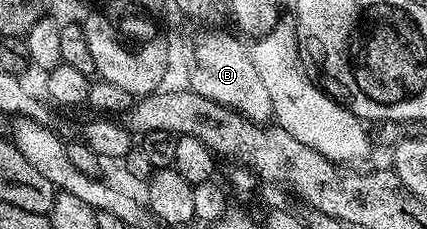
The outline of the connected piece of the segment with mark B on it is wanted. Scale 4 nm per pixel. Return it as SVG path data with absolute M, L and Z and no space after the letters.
M218 37L207 41L197 53L197 62L188 69L189 88L204 95L204 99L212 99L212 103L220 103L229 109L235 109L250 121L266 123L274 116L272 99L268 95L268 87L260 80L260 71L256 71L256 63L252 63L250 49L241 40L231 41L229 37Z

